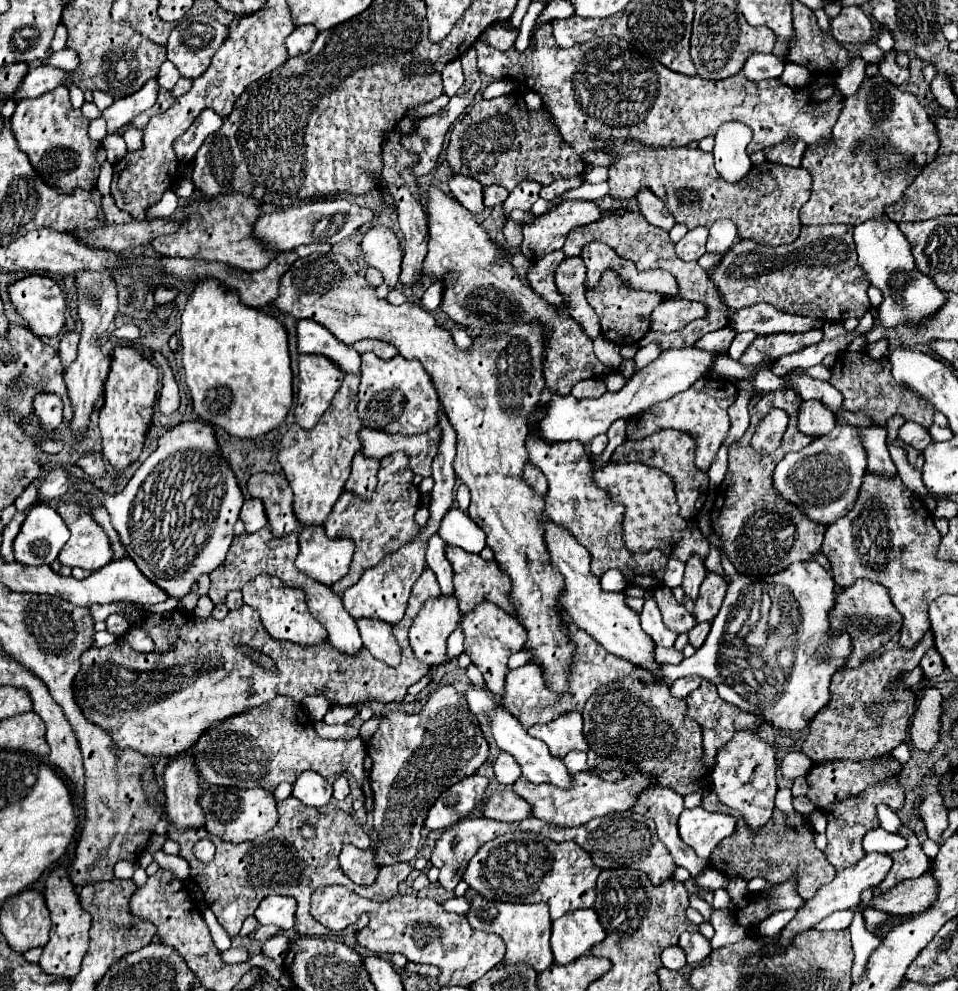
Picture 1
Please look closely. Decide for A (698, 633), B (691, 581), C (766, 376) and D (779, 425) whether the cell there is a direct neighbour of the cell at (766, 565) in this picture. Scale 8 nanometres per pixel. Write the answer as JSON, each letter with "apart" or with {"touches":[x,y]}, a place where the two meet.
{"A":"apart","B":"apart","C":{"touches":[773,390]},"D":{"touches":[758,424]}}

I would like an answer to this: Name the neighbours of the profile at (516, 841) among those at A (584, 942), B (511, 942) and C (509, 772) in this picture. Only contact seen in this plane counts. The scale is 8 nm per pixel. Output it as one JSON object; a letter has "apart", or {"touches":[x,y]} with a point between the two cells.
{"A":{"touches":[572,910]},"B":{"touches":[513,902]},"C":"apart"}

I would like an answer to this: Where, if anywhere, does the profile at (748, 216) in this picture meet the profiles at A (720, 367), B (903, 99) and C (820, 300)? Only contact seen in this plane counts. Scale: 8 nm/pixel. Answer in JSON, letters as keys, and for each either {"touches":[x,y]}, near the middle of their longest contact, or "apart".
{"A":"apart","B":{"touches":[809,195]},"C":{"touches":[769,245]}}

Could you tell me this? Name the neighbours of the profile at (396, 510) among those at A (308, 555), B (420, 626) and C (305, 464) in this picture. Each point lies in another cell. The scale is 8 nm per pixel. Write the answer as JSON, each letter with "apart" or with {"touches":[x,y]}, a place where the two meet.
{"A":{"touches":[352,554]},"B":"apart","C":{"touches":[331,507]}}

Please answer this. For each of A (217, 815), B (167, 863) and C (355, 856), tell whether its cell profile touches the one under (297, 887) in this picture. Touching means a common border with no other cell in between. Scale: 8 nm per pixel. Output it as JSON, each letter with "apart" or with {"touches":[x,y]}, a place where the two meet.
{"A":{"touches":[244,840]},"B":{"touches":[188,865]},"C":{"touches":[346,874]}}

